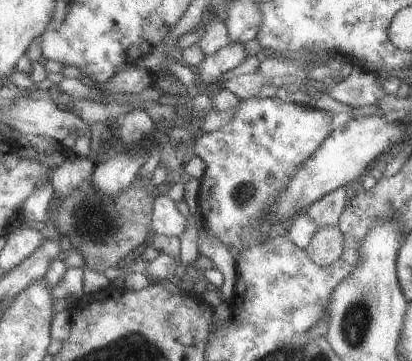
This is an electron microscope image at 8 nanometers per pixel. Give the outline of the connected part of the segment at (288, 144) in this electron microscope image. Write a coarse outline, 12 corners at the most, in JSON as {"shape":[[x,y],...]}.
{"shape":[[250,97],[200,131],[196,205],[240,251],[332,133],[332,115]]}

